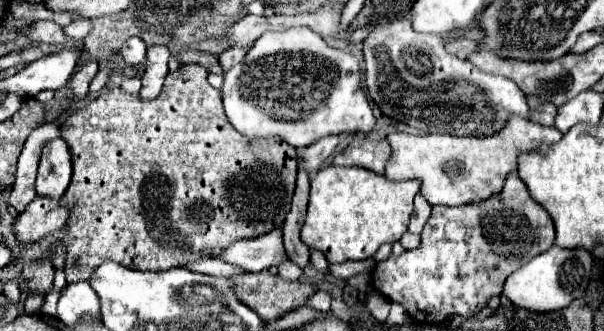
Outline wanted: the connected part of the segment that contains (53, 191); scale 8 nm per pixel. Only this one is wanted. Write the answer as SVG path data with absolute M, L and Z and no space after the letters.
M50 140L42 148L38 178L36 178L36 192L52 198L62 198L72 174L72 160L70 148L64 140Z

